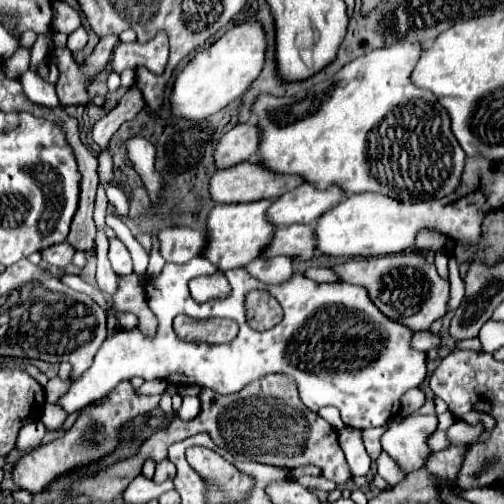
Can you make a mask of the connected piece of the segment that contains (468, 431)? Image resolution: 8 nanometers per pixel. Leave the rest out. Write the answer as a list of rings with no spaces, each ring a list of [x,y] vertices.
[[[456,421],[448,431],[448,441],[450,445],[460,445],[460,443],[468,443],[472,441],[472,437],[476,437],[476,433],[480,433],[480,429],[484,429],[482,425],[470,425],[466,421]]]

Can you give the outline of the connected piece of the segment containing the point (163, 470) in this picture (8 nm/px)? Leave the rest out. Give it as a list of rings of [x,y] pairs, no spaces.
[[[164,459],[164,461],[160,461],[160,463],[156,465],[156,473],[154,473],[152,481],[164,483],[164,481],[174,479],[174,477],[176,477],[176,467],[174,467],[174,463],[168,461],[168,459]]]

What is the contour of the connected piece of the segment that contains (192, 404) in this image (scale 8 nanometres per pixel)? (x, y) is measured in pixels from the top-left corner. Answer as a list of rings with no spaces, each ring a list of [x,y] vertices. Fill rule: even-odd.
[[[184,397],[184,403],[178,411],[178,417],[182,421],[190,421],[190,419],[198,417],[198,413],[200,413],[200,399],[198,397]]]

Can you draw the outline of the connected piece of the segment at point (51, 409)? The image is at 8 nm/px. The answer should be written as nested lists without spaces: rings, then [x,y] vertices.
[[[46,403],[46,405],[44,405],[42,423],[46,425],[46,429],[50,429],[50,431],[62,429],[66,417],[68,417],[68,413],[66,413],[60,405],[52,405],[52,403]]]

